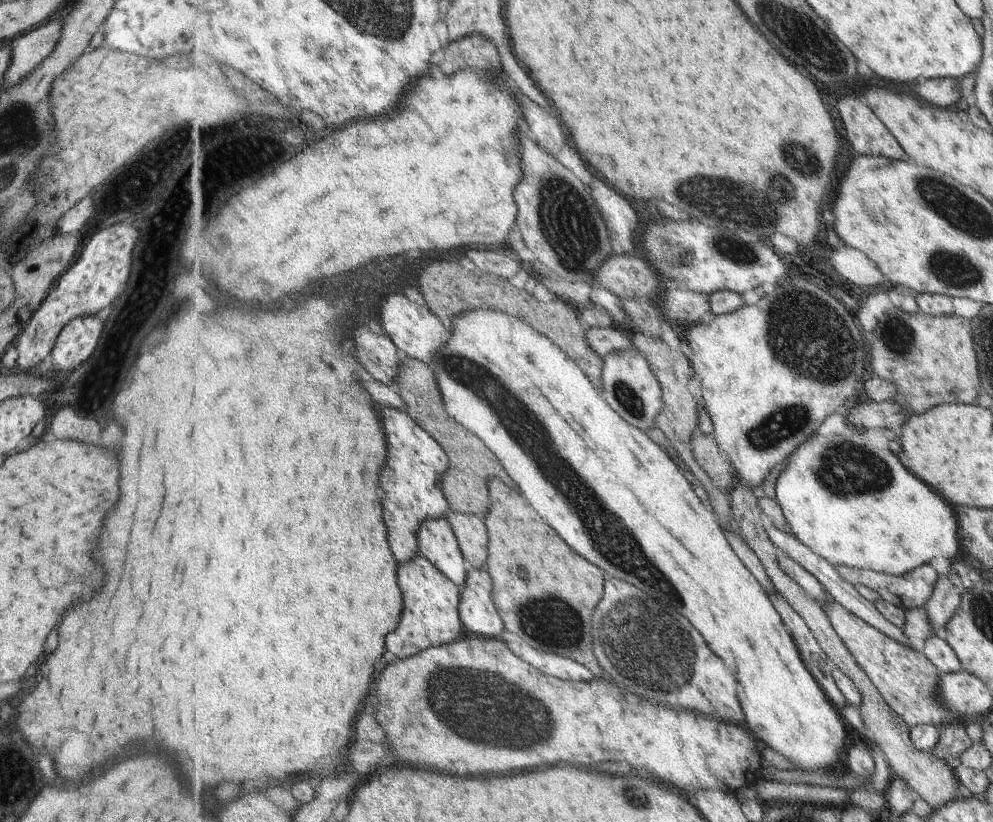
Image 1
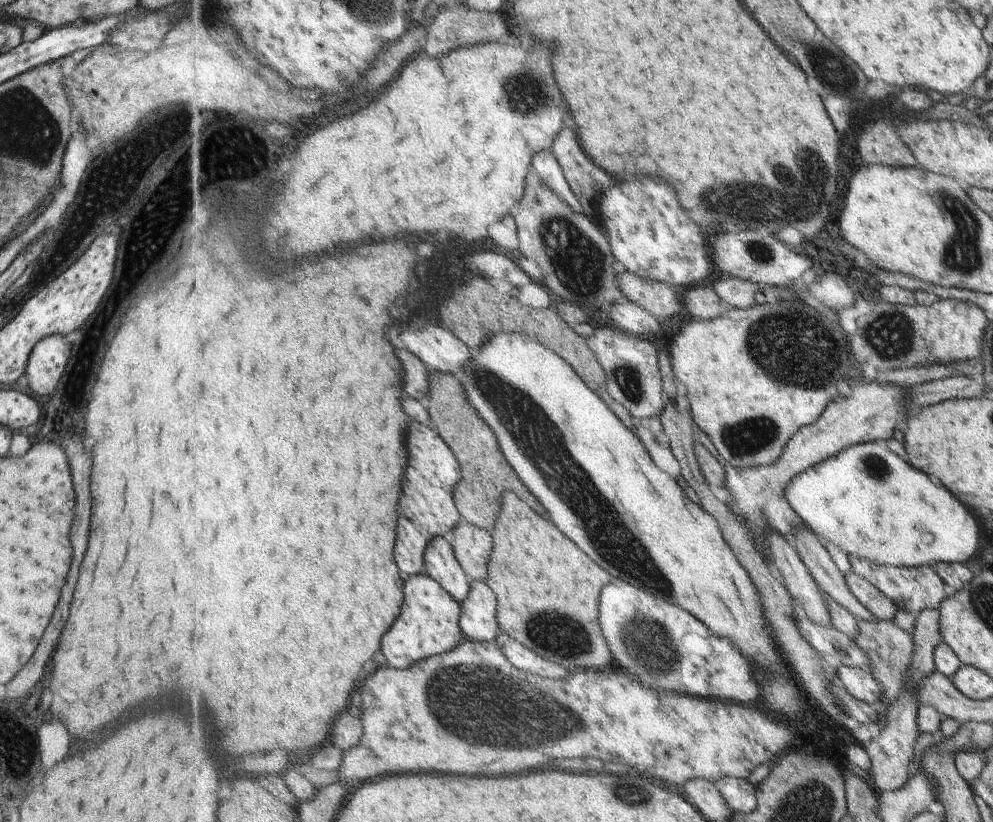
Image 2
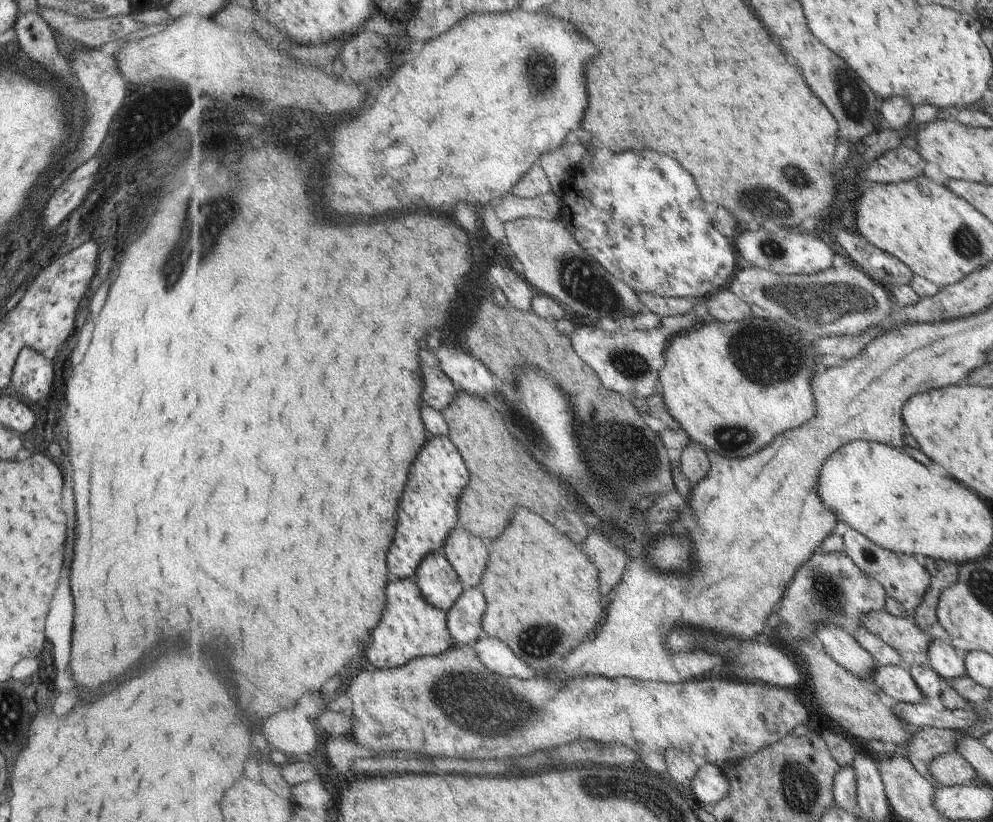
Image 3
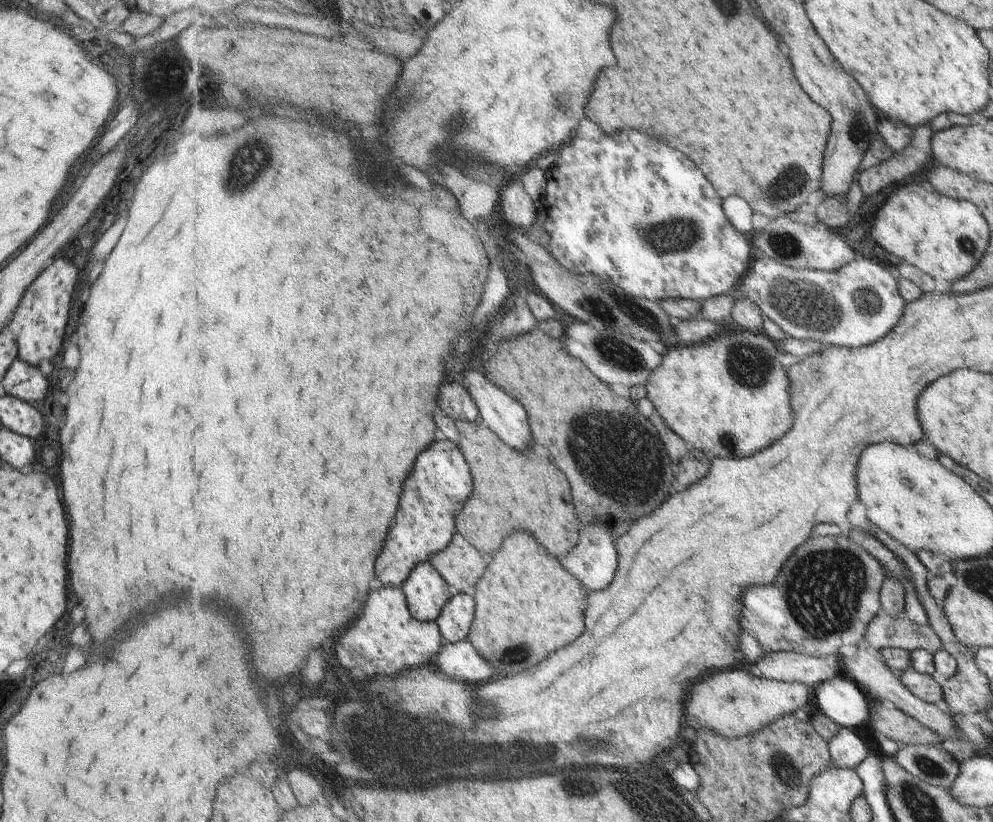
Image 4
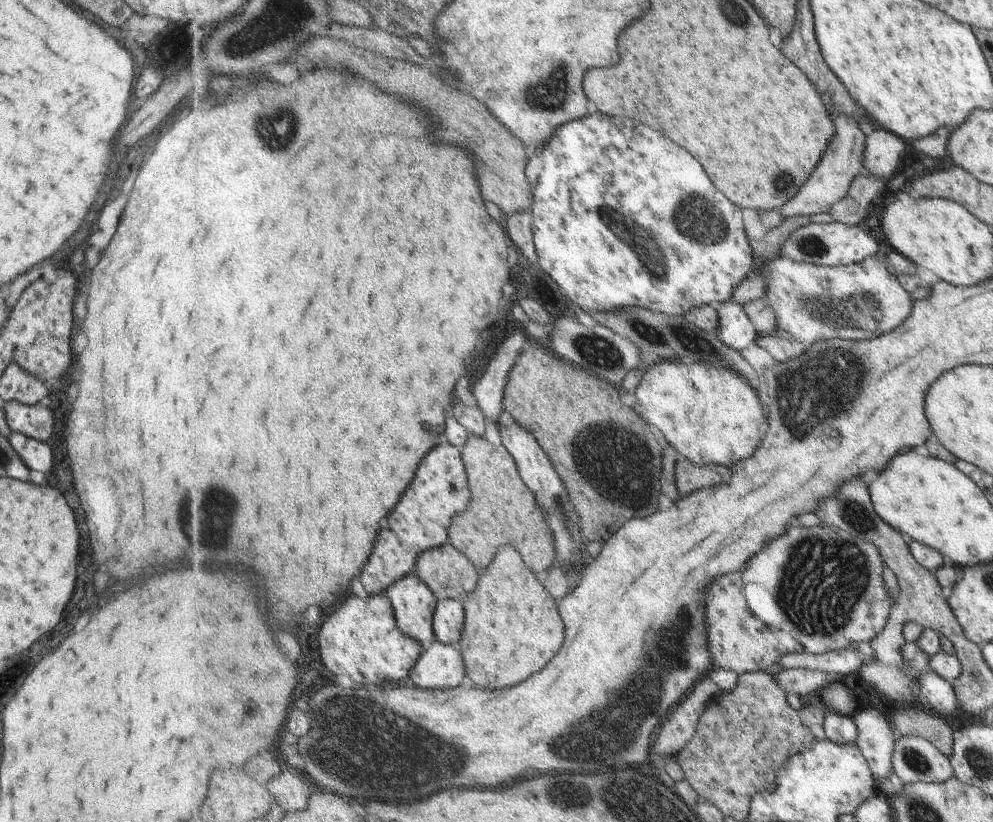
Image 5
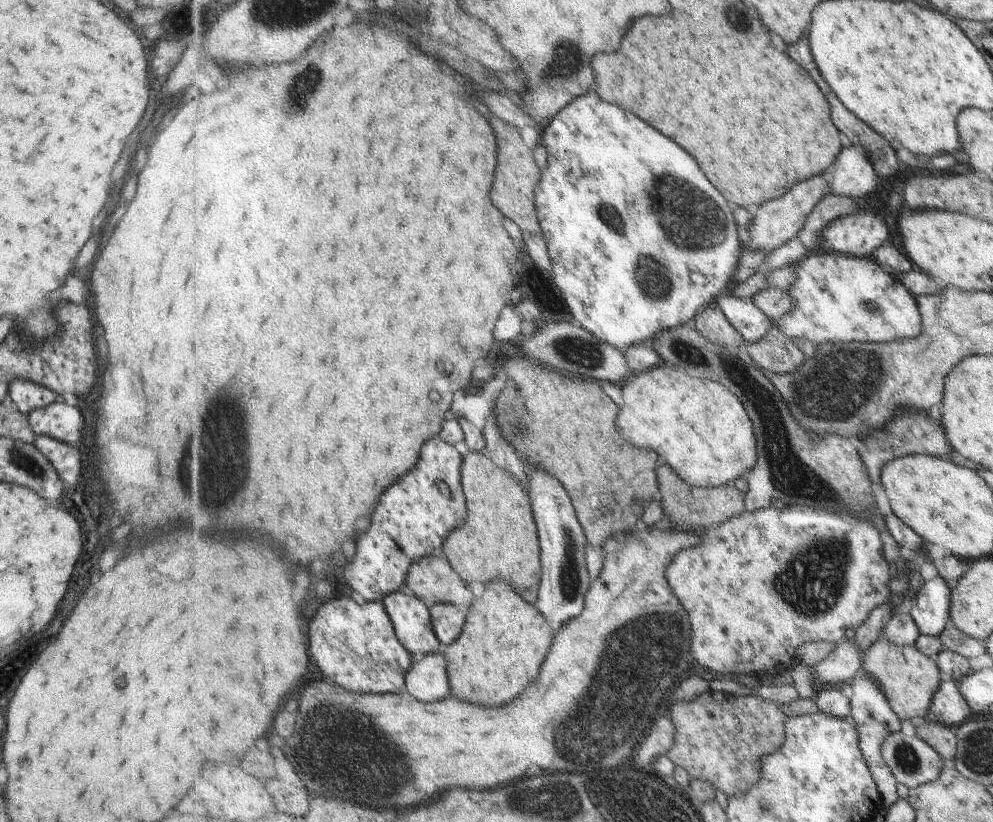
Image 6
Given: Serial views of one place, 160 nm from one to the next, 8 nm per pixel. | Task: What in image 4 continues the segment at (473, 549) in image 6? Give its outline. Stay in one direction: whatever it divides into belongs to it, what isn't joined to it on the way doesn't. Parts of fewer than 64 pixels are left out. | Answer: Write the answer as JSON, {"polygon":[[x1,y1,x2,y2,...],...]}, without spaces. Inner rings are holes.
{"polygon":[[481,417,472,421,457,418,454,422,461,436,459,449,466,456,475,480,475,494,458,514,458,532,471,544,497,552,513,532,529,530,550,553,564,559,577,546,584,526,576,511,568,476,552,458,542,459,531,447,520,451,508,445],[485,504,489,506,489,518,481,518,485,516]]}

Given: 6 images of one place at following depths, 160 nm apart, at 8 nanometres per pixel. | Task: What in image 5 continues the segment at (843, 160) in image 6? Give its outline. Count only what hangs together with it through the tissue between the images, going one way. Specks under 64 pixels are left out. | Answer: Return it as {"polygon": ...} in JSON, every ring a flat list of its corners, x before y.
{"polygon":[[863,126,866,134,866,149,868,150,868,164,864,169,883,180,895,170,904,151,903,139,879,126]]}

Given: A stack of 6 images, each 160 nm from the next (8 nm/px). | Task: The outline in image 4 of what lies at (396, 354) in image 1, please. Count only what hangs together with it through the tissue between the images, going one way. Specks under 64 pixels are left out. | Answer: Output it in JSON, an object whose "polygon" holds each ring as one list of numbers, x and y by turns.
{"polygon":[[459,382,443,384,437,400,439,400,439,406,452,419,460,418,472,421,480,418,479,407,475,404,471,393]]}

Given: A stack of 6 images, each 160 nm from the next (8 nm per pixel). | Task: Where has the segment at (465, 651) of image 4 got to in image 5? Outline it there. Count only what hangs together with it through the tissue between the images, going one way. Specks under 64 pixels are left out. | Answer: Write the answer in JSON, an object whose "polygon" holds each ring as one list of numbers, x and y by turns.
{"polygon":[[435,642,422,652,411,680,424,689,446,689,465,685,468,668,462,650,456,645]]}

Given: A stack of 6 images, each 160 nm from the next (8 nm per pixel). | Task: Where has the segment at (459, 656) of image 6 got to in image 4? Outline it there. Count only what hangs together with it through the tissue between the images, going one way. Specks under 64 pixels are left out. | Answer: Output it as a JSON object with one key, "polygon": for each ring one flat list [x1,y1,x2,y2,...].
{"polygon":[[519,529,505,539,495,560,489,564,487,572,477,581,473,595,479,608,476,608,474,624,468,638,480,655,496,668,500,676,519,673,525,670,525,666,535,668,539,662,547,660,559,648,575,642,585,632,583,612,589,590,562,562,563,559,550,553,546,546,529,532]]}

